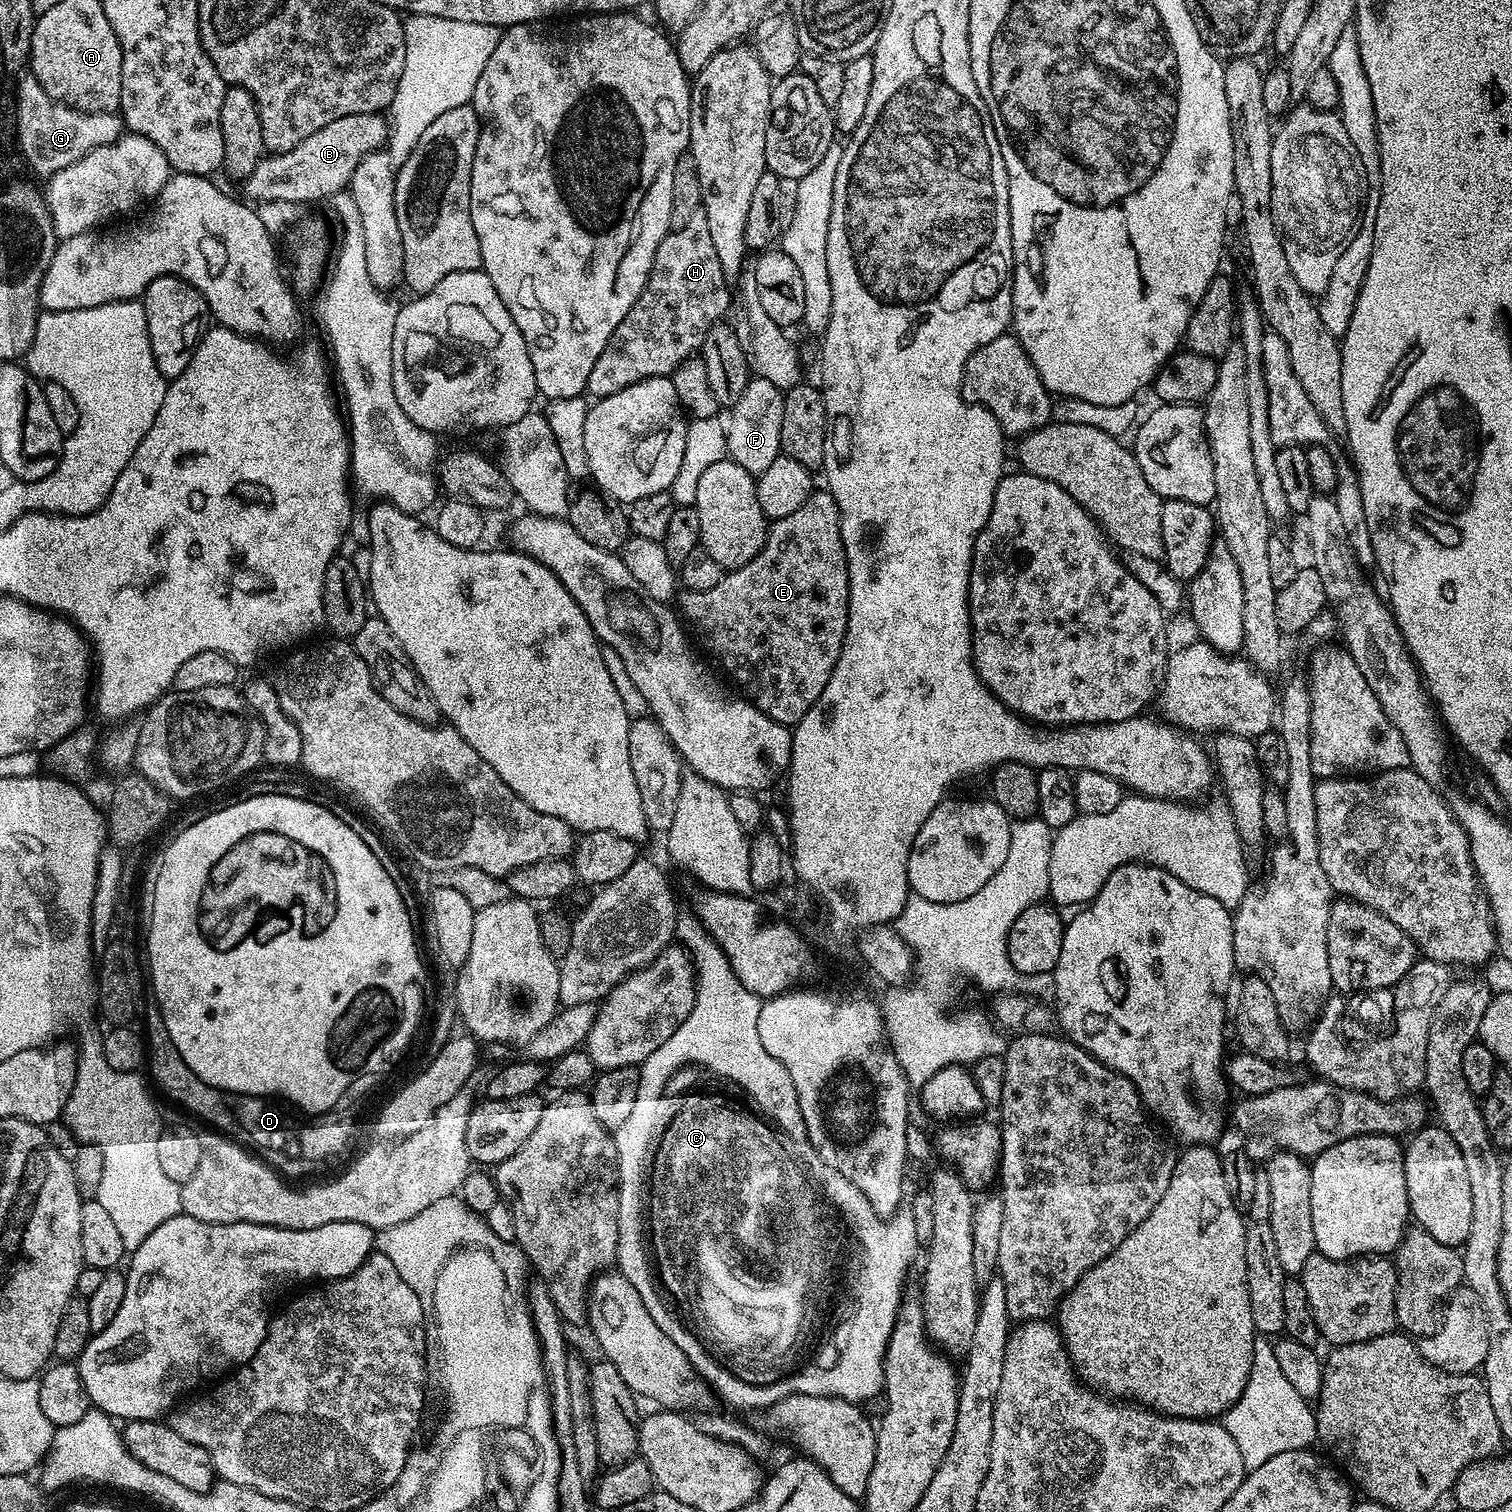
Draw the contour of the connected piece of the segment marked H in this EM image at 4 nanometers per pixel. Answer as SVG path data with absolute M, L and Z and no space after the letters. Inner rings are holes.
M703 211L696 212L690 222L686 222L686 226L672 228L662 238L638 302L634 302L630 314L618 322L618 330L614 330L606 342L606 350L598 354L598 362L594 362L594 370L590 370L587 395L599 398L618 394L618 390L626 390L626 386L634 386L634 382L655 376L671 376L681 362L693 359L703 349L710 326L725 319L724 311L732 304L728 288L730 281L722 274L722 262L718 262L718 254L714 251L710 226L706 226Z

